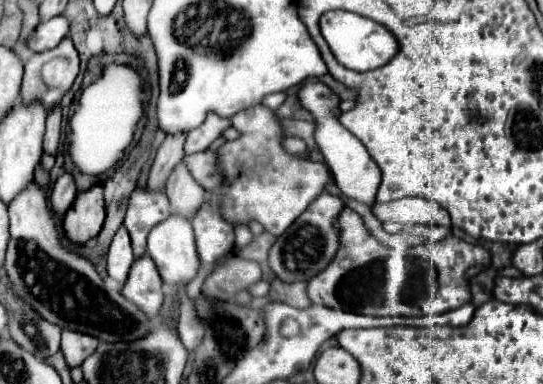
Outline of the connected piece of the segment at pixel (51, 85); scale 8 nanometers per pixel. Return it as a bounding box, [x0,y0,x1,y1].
[21,38,79,110]

